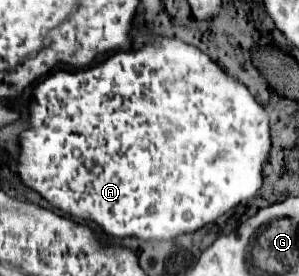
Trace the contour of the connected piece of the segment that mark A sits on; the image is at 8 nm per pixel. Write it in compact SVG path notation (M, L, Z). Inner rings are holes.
M159 36L153 42L143 44L141 48L129 48L125 52L115 52L107 60L99 62L97 66L89 66L87 70L77 70L77 72L55 70L53 74L45 76L45 80L41 80L31 92L29 128L19 134L17 144L19 144L17 176L21 184L35 190L55 210L61 210L63 214L77 218L77 220L91 218L91 222L95 222L99 230L103 228L101 232L111 238L135 236L141 242L169 242L183 234L193 234L213 224L219 216L223 216L225 212L229 212L243 200L253 198L259 192L259 188L263 186L263 170L271 156L269 154L271 152L271 128L269 128L267 110L255 100L255 96L249 92L249 88L241 80L237 80L235 76L229 76L219 64L215 64L199 48L185 44L179 38ZM237 166L239 168L249 166L251 176L235 176Z

